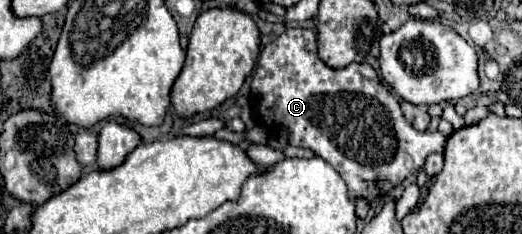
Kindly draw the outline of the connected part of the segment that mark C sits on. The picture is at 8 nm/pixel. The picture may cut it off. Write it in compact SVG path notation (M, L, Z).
M287 28L277 40L263 48L251 80L251 108L259 126L261 110L273 110L275 122L271 122L269 132L285 128L289 132L289 144L309 148L311 152L321 156L347 182L351 198L365 196L369 202L377 202L381 198L379 188L375 188L375 180L383 180L387 188L395 188L409 174L423 168L429 154L441 154L447 140L441 132L419 132L411 128L411 124L407 124L401 114L399 100L385 88L375 68L367 62L353 62L339 70L329 68L317 56L317 34L305 28Z

